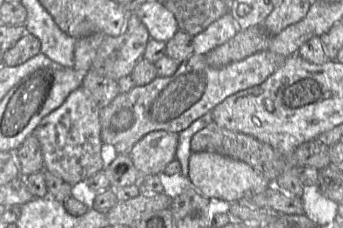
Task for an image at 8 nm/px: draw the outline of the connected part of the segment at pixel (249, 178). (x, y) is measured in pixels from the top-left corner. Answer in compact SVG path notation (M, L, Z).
M192 152L188 178L193 188L203 196L230 203L243 199L249 193L260 193L273 185L248 164L214 152Z

